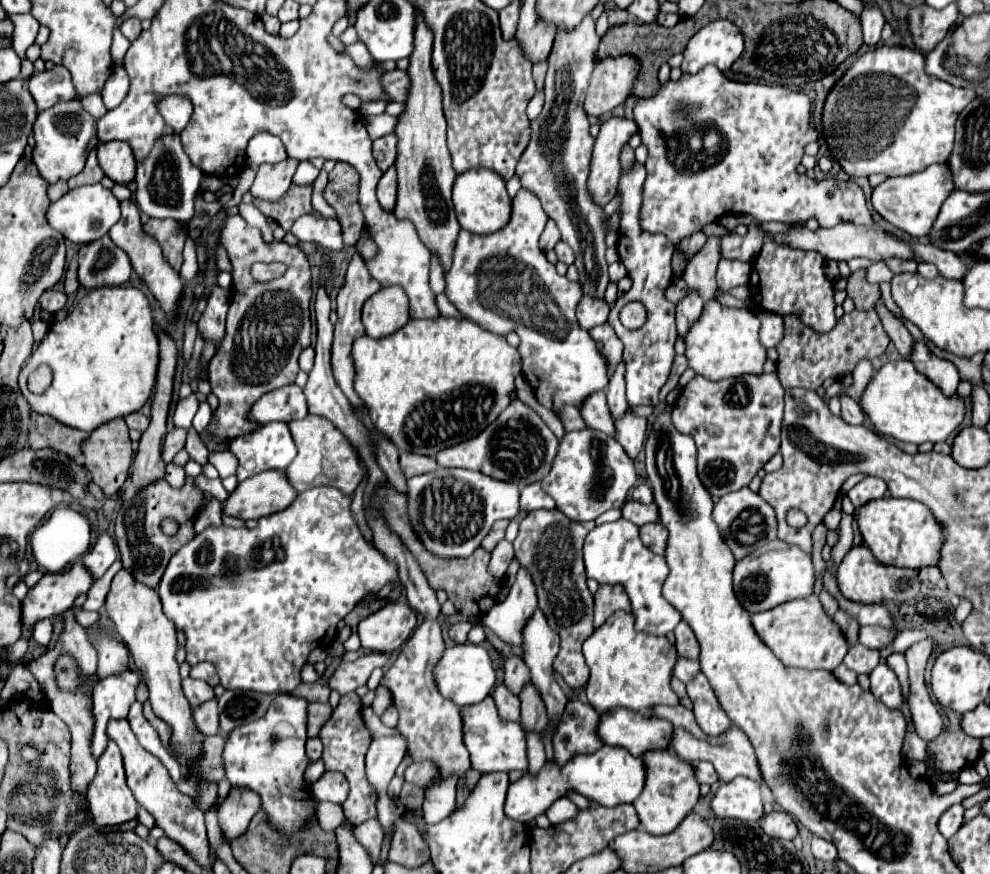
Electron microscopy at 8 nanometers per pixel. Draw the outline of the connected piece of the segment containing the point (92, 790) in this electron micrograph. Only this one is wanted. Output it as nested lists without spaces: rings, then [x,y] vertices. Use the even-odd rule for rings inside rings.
[[[109,741],[105,753],[97,761],[97,775],[89,783],[87,789],[87,803],[93,815],[93,821],[97,827],[109,827],[109,825],[123,825],[127,821],[137,819],[137,801],[133,793],[129,791],[125,777],[123,777],[123,763],[121,763],[121,753],[117,751],[117,745]]]

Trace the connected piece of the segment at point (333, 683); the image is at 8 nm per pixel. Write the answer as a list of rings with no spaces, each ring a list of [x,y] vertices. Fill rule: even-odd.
[[[369,653],[369,655],[361,655],[353,663],[341,663],[337,667],[337,671],[333,673],[333,677],[329,681],[329,687],[339,691],[341,695],[351,693],[357,687],[367,683],[373,669],[385,667],[387,661],[389,661],[387,653]]]

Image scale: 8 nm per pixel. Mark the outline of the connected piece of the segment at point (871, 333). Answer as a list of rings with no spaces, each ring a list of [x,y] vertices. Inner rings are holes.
[[[853,309],[845,313],[833,331],[819,335],[813,329],[799,323],[795,315],[785,317],[785,339],[777,345],[779,361],[777,361],[777,377],[785,389],[801,387],[809,391],[817,391],[827,377],[843,377],[847,371],[853,371],[861,359],[879,357],[889,345],[889,337],[877,319],[875,309],[859,311]]]

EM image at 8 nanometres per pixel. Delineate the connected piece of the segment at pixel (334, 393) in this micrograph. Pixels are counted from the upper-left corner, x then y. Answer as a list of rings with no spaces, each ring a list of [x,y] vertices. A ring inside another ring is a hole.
[[[319,287],[317,291],[317,301],[315,301],[315,319],[317,319],[317,341],[315,341],[315,365],[309,373],[309,381],[305,385],[305,397],[307,397],[307,405],[309,405],[309,413],[313,415],[321,415],[325,419],[329,419],[333,425],[337,425],[337,429],[361,451],[367,467],[369,467],[369,483],[365,489],[365,499],[369,499],[369,487],[373,487],[373,483],[385,483],[385,475],[381,475],[381,469],[377,467],[377,463],[373,463],[373,455],[367,449],[369,443],[365,443],[365,429],[361,427],[361,423],[357,423],[355,415],[353,415],[353,407],[349,403],[349,399],[343,395],[343,391],[337,387],[335,377],[331,373],[331,341],[333,341],[333,325],[329,321],[329,313],[331,313],[331,301],[329,295],[325,293],[323,287]]]

